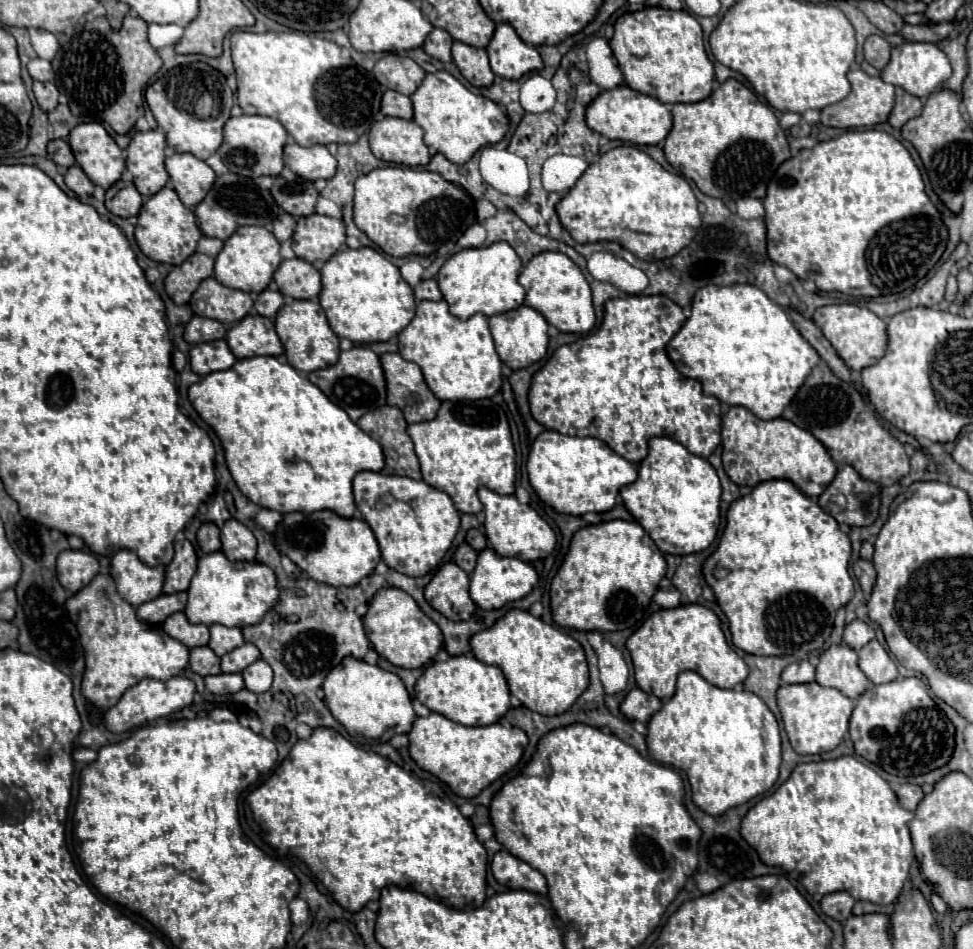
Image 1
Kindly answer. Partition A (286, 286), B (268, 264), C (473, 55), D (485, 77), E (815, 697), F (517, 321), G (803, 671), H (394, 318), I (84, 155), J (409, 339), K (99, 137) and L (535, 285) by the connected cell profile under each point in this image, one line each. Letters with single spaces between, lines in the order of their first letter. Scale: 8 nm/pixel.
A
B
C D
E
F
G
H
I K
J
L

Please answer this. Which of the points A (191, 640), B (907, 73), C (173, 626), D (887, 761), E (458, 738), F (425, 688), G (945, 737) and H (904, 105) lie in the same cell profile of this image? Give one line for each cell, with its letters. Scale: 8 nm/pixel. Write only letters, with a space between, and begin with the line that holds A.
A C
B
D G
E
F
H

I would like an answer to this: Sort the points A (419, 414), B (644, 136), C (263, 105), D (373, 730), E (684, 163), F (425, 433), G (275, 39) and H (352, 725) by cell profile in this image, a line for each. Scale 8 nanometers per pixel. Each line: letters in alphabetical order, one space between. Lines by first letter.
A
B
C G
D H
E
F

